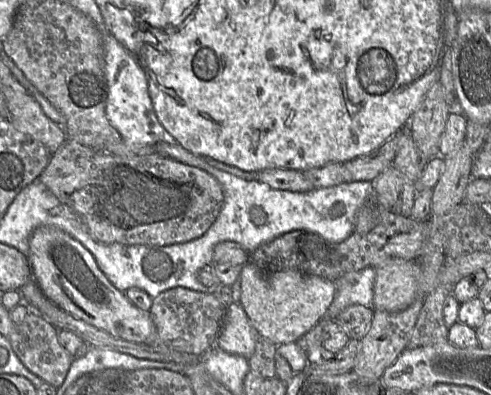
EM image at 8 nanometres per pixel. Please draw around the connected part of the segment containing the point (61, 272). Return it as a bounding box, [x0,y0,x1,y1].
[27,226,157,345]

